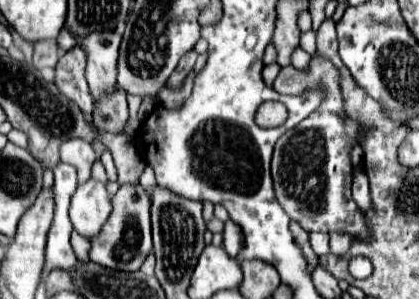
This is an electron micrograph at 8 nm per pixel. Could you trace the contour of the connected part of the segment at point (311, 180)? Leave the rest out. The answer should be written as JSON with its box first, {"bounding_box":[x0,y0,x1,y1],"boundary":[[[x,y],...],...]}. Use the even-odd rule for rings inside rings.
{"bounding_box":[272,53,372,241],"boundary":[[[314,53],[310,57],[310,65],[306,71],[298,71],[292,65],[282,67],[272,87],[278,93],[300,95],[304,89],[314,87],[316,81],[322,81],[326,85],[326,101],[320,105],[320,109],[314,111],[314,115],[306,117],[294,129],[286,131],[274,147],[272,185],[274,185],[276,199],[282,205],[282,209],[294,221],[298,221],[306,231],[346,233],[352,239],[370,241],[372,231],[366,223],[362,209],[354,203],[352,197],[348,199],[344,195],[346,179],[353,174],[350,151],[360,141],[356,139],[358,123],[354,123],[344,113],[344,99],[338,85],[340,71],[326,57],[322,57],[320,53]]]}

